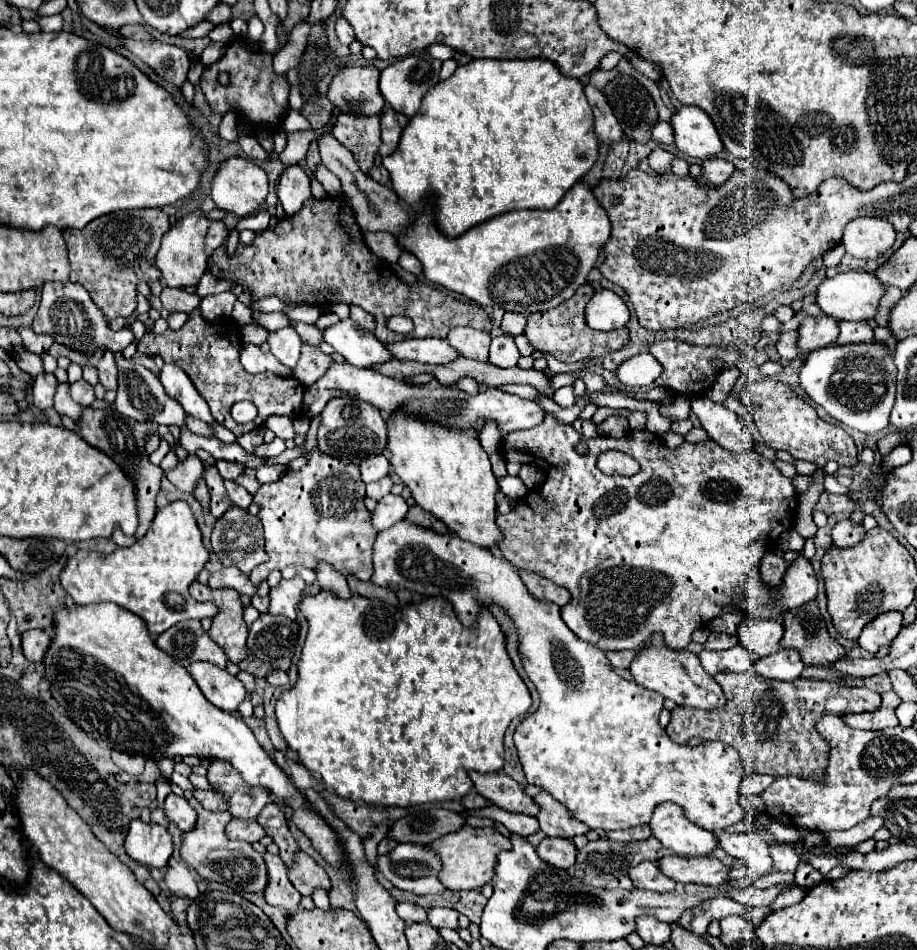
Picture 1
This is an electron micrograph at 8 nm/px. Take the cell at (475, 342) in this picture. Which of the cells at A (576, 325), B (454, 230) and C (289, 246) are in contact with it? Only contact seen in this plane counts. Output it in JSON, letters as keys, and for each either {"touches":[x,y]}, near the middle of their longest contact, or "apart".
{"A":"apart","B":"apart","C":{"touches":[466,326]}}

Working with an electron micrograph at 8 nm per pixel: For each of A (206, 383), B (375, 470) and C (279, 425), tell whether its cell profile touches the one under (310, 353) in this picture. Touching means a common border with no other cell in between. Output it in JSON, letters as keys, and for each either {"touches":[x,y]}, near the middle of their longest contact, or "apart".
{"A":{"touches":[299,381]},"B":"apart","C":"apart"}

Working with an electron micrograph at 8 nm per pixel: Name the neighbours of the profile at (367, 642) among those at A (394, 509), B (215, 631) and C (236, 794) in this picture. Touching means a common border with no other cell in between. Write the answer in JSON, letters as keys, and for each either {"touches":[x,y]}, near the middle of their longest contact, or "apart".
{"A":"apart","B":"apart","C":"apart"}

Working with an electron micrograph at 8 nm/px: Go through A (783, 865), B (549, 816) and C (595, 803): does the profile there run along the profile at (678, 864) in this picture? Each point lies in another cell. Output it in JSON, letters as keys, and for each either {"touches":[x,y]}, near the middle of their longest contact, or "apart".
{"A":"apart","B":"apart","C":"apart"}

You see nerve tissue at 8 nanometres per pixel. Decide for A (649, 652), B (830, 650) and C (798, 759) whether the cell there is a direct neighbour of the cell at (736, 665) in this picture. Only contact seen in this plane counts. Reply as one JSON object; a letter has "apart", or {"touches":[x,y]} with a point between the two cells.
{"A":{"touches":[703,667]},"B":"apart","C":{"touches":[733,671]}}

